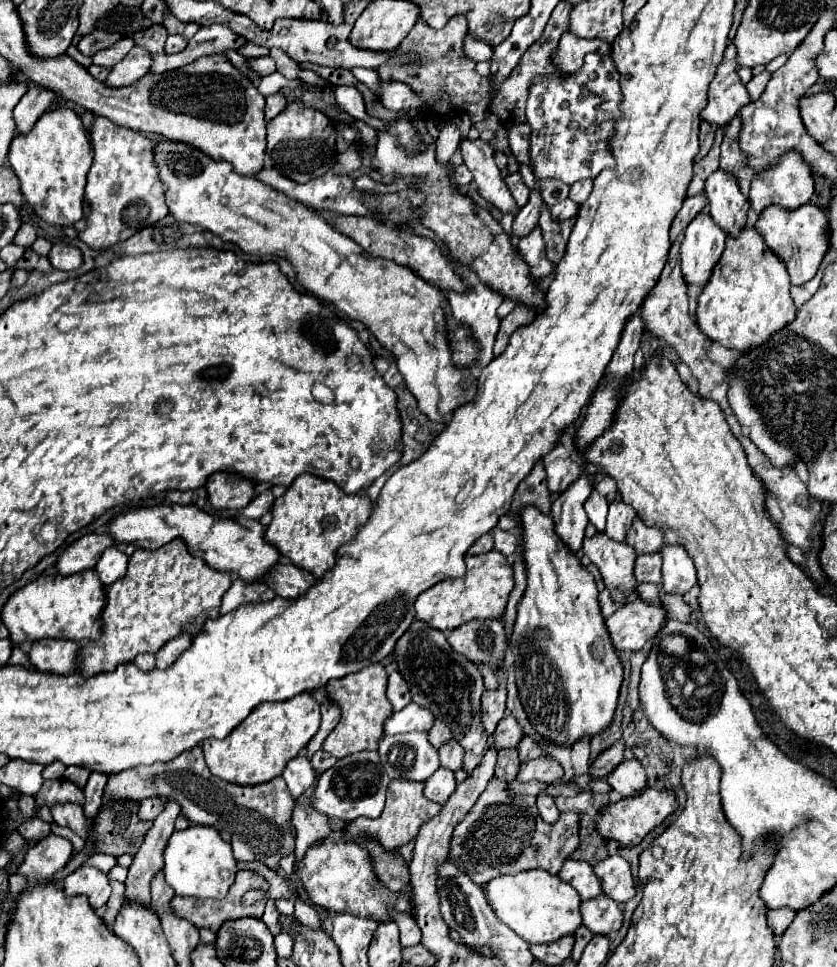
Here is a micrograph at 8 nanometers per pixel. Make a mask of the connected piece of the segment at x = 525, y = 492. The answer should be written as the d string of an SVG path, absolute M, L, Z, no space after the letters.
M541 461L533 467L531 475L523 479L523 483L519 483L519 489L515 491L515 497L511 503L511 513L515 515L515 519L519 517L519 511L525 505L533 505L541 509L545 515L549 515L551 511L551 499L549 499L549 489L545 481L545 467Z

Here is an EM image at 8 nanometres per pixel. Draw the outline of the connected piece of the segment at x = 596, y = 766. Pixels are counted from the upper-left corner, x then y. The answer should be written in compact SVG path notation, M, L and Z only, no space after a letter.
M617 741L615 745L611 745L609 749L605 749L591 765L589 765L589 777L605 777L607 773L611 773L623 759L625 751L625 745L621 741Z

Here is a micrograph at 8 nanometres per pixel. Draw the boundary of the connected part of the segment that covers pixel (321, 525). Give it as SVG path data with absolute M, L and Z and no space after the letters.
M311 473L299 475L291 487L275 499L271 513L273 521L265 531L265 539L279 549L291 563L303 567L317 579L335 565L335 549L349 543L357 535L357 527L367 523L373 509L369 495L347 495L335 483L319 479Z

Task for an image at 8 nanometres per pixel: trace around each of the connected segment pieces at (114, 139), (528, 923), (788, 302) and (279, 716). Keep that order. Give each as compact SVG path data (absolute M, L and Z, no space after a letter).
M95 117L89 133L95 159L87 173L85 201L91 211L85 217L85 229L79 231L79 239L91 249L103 251L129 239L143 227L157 223L169 209L165 205L165 185L155 165L155 143L149 137L131 129L121 129L105 117Z
M543 869L501 875L487 885L485 897L497 917L527 943L555 943L561 937L575 935L575 931L583 925L579 893L569 883Z
M743 229L737 239L726 238L725 251L699 295L697 325L709 341L747 353L767 343L773 333L795 319L797 307L789 289L791 283L783 261L767 251L763 237L755 229Z
M301 693L283 703L261 703L251 715L225 739L203 741L205 761L215 777L237 785L259 785L279 777L285 765L307 747L319 729L319 701L311 693Z

